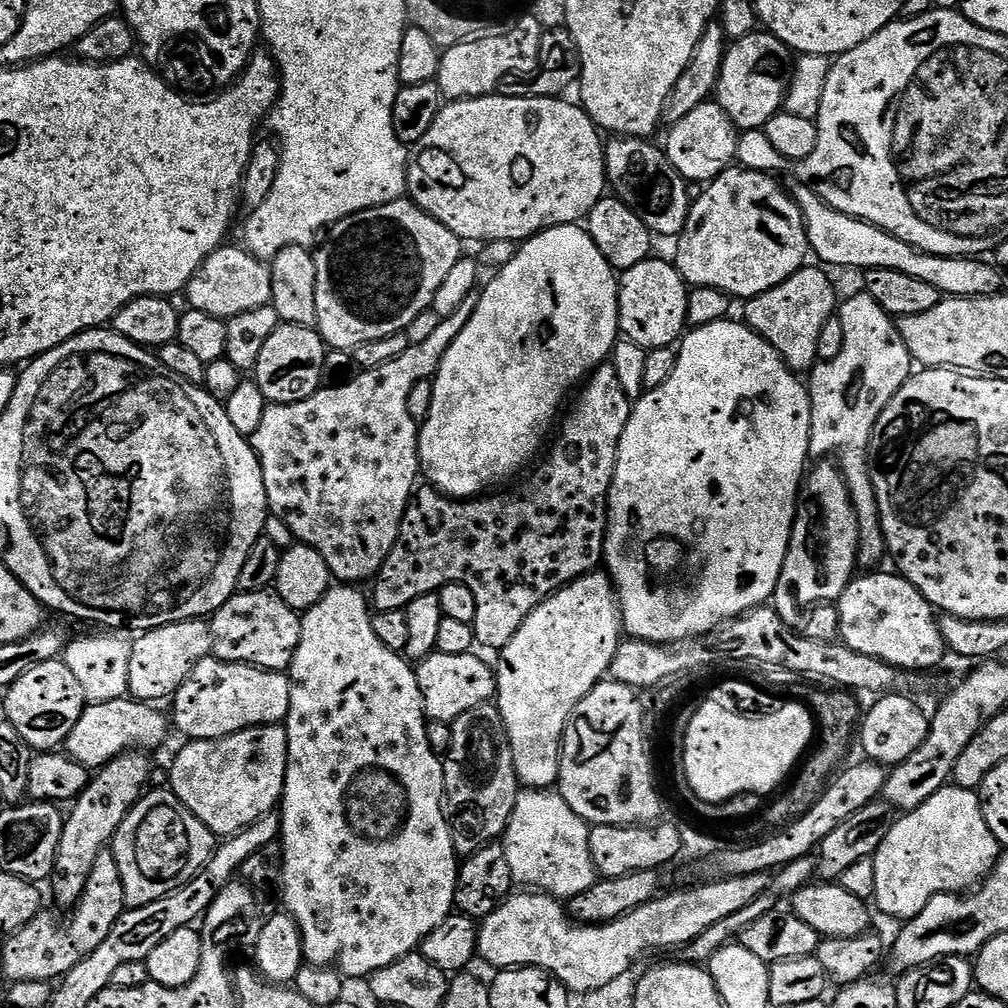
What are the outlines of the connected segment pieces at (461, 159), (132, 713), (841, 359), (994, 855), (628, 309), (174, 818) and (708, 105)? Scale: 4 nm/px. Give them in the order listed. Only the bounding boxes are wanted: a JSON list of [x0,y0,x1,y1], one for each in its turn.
[[407,96,606,242],[66,698,170,770],[807,295,914,570],[874,786,1002,922],[619,258,689,350],[110,787,218,908],[666,102,738,182]]

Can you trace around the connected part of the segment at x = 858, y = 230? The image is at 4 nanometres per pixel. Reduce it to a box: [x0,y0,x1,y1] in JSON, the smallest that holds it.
[790,183,1001,298]

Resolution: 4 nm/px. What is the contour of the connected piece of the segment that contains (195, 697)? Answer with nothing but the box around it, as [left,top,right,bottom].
[170,658,292,741]

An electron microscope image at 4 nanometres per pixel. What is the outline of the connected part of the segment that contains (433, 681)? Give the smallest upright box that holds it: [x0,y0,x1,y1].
[416,651,496,721]

